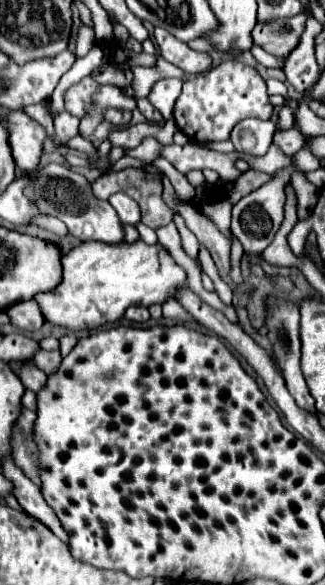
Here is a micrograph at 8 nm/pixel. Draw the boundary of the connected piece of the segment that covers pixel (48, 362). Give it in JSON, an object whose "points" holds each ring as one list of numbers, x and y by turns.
{"points":[[40,350,34,357,32,357,32,359,38,368,51,374,60,365,62,356,59,351]]}

